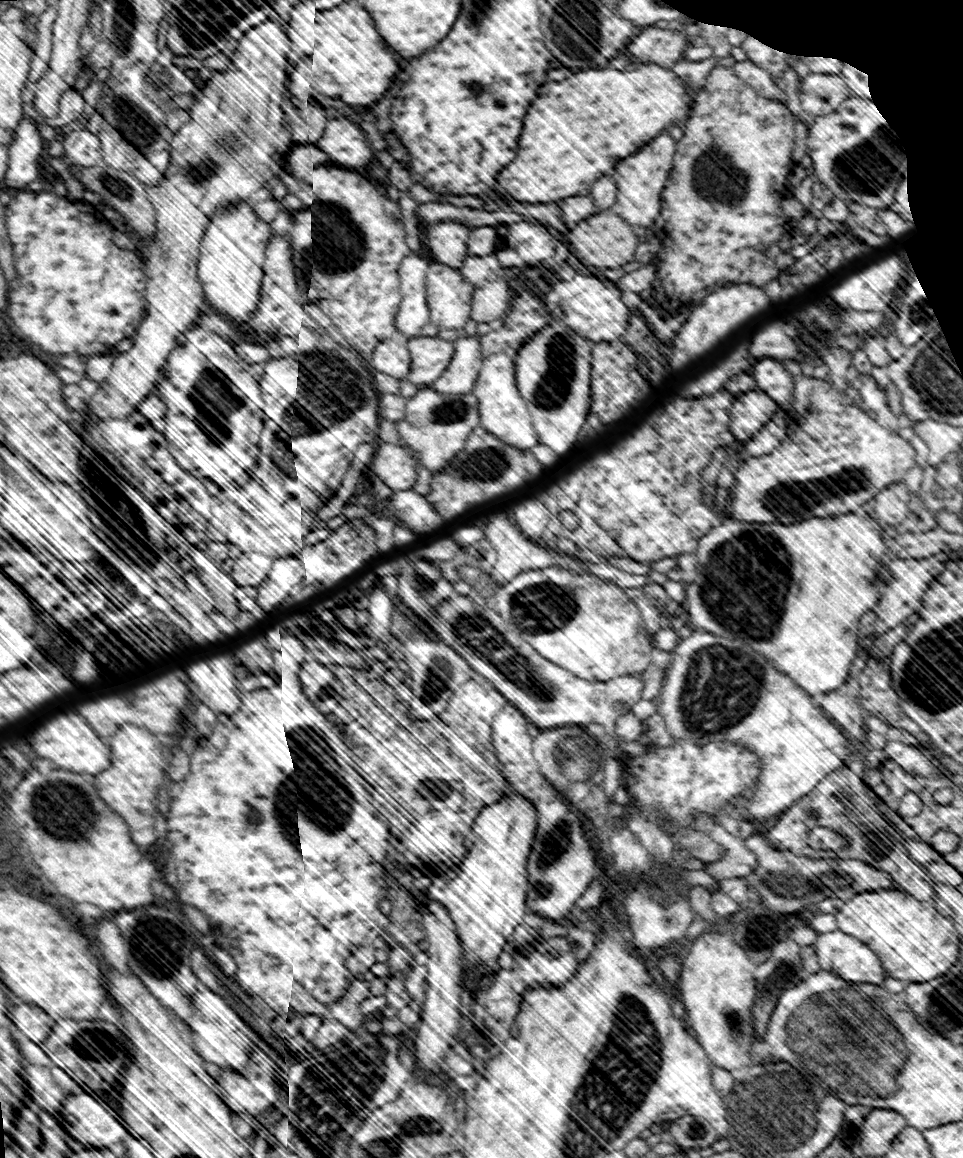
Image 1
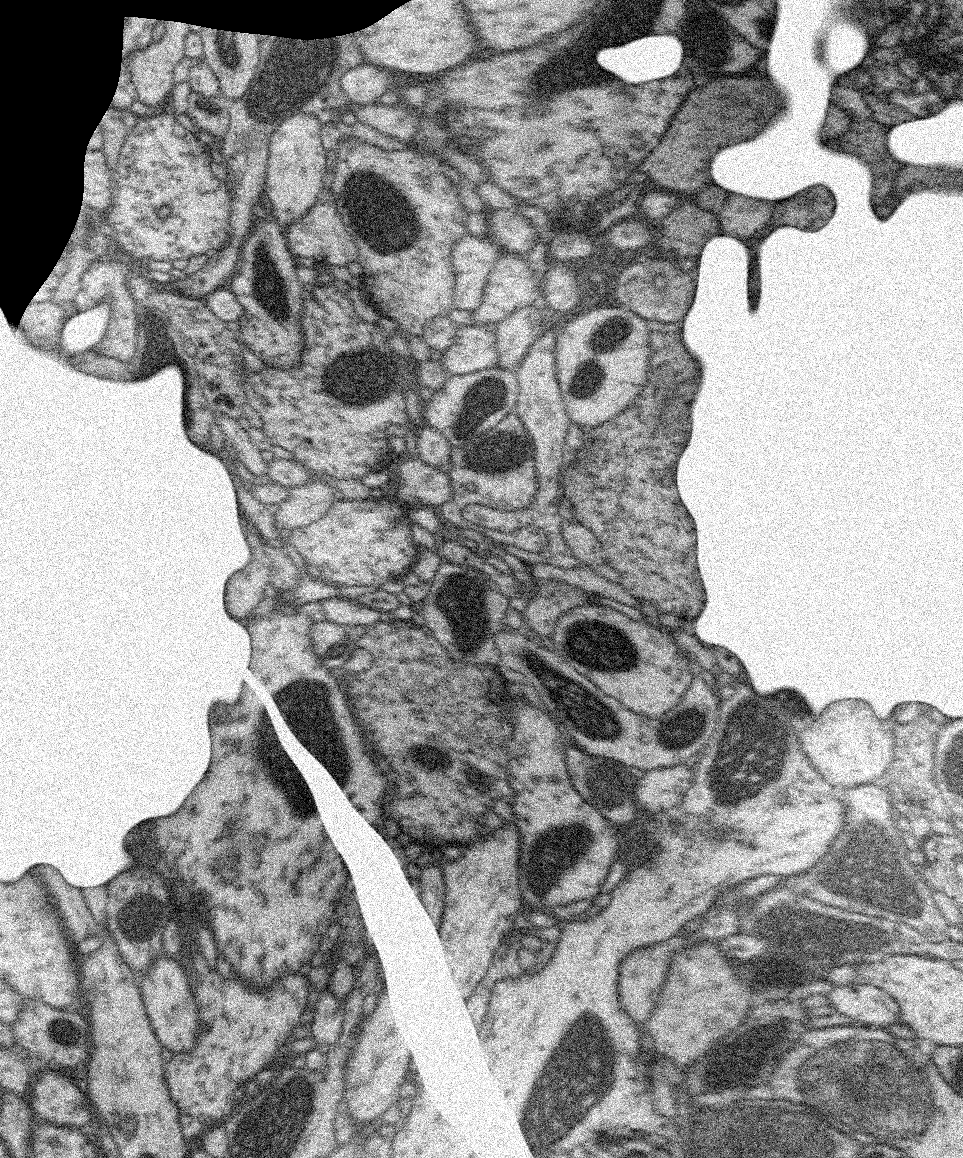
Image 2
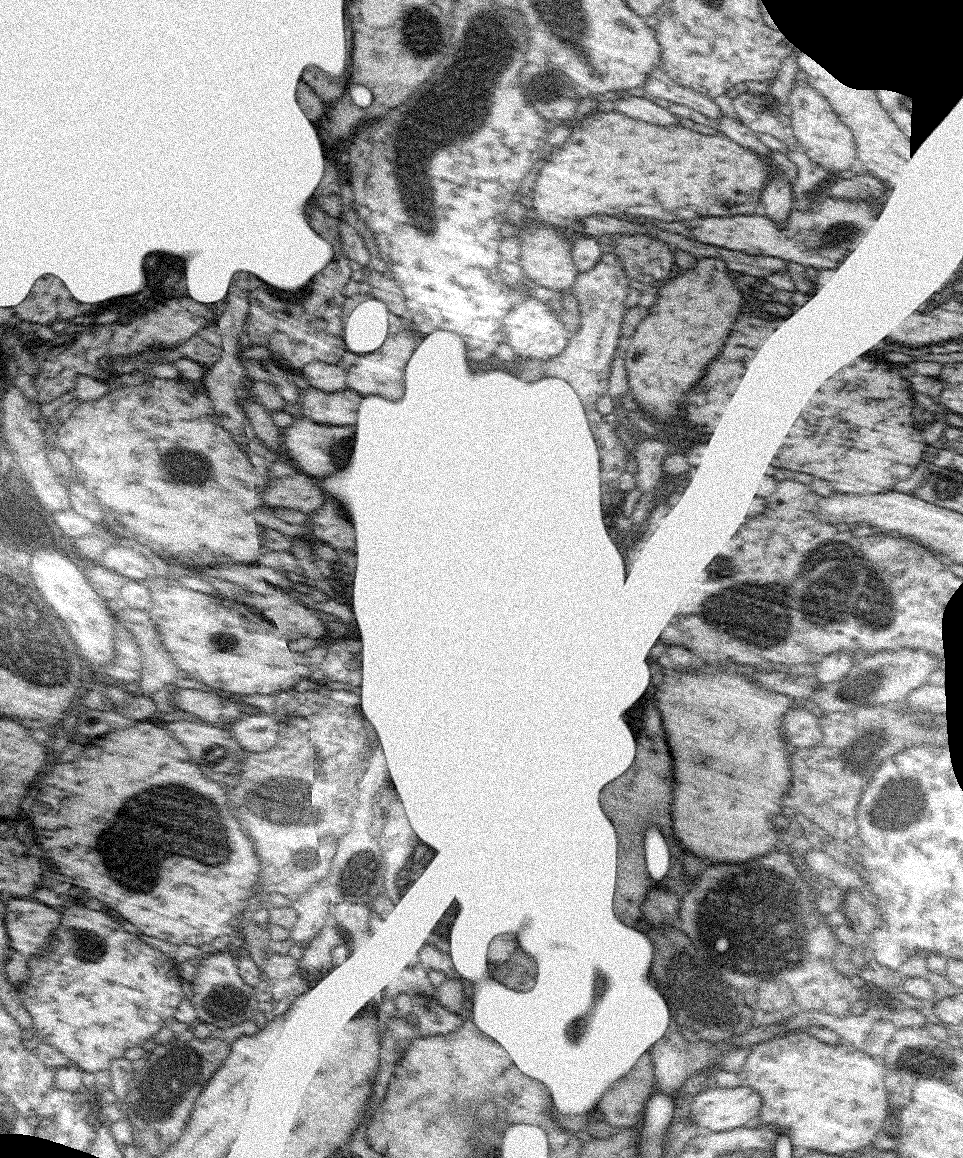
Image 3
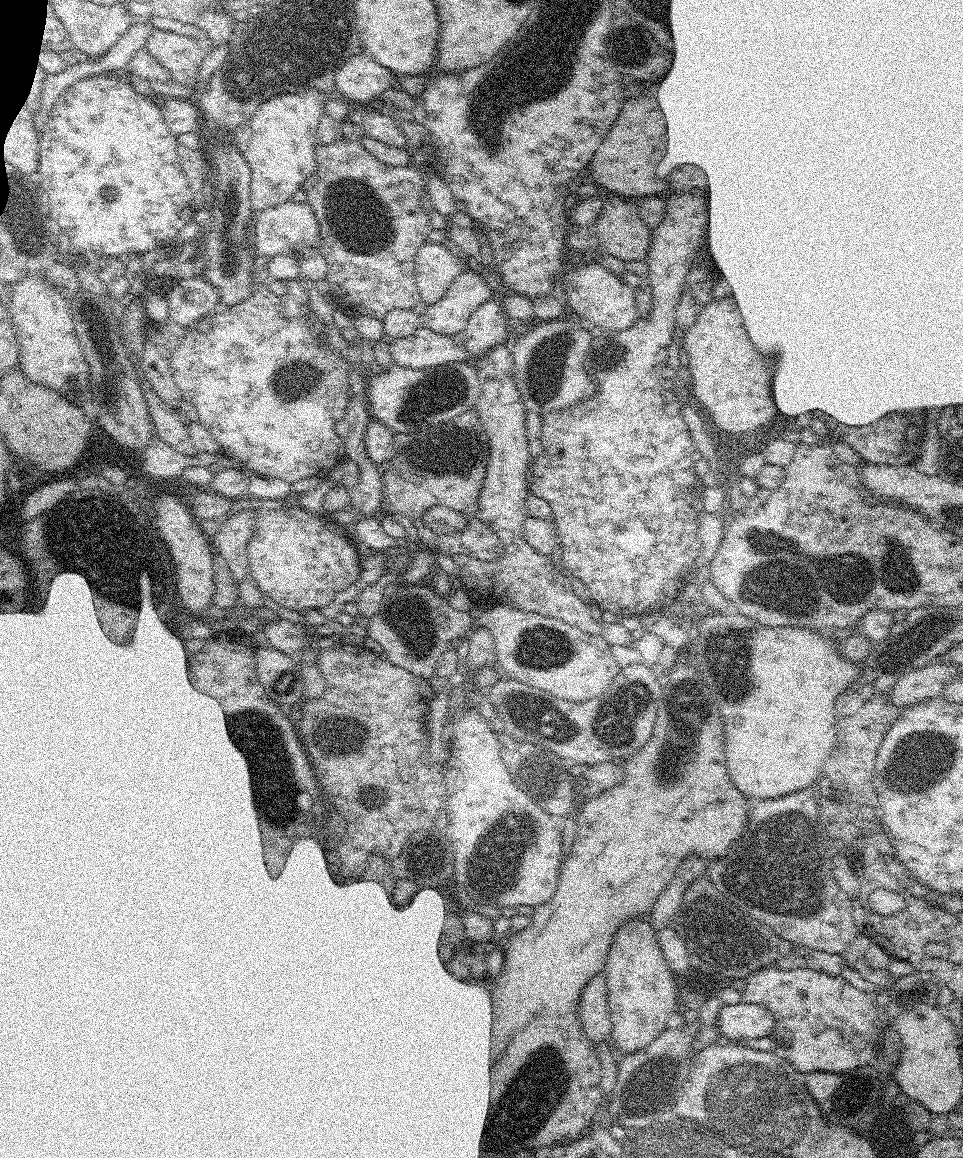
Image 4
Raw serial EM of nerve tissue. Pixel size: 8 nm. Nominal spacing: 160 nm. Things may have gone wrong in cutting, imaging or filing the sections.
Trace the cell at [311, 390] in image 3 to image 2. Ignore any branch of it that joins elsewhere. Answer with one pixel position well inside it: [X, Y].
[474, 350]

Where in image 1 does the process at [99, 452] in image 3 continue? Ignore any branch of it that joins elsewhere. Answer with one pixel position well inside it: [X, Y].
[318, 403]

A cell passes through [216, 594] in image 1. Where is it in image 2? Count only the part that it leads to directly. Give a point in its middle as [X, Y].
[239, 439]

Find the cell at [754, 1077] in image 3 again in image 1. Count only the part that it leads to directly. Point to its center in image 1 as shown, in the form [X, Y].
[917, 944]

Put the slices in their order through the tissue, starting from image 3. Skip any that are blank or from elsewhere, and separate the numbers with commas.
3, 4, 2, 1

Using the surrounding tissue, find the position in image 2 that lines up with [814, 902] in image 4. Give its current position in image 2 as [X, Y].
[905, 899]

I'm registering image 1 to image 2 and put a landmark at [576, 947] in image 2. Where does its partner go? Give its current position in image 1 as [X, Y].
[600, 931]

